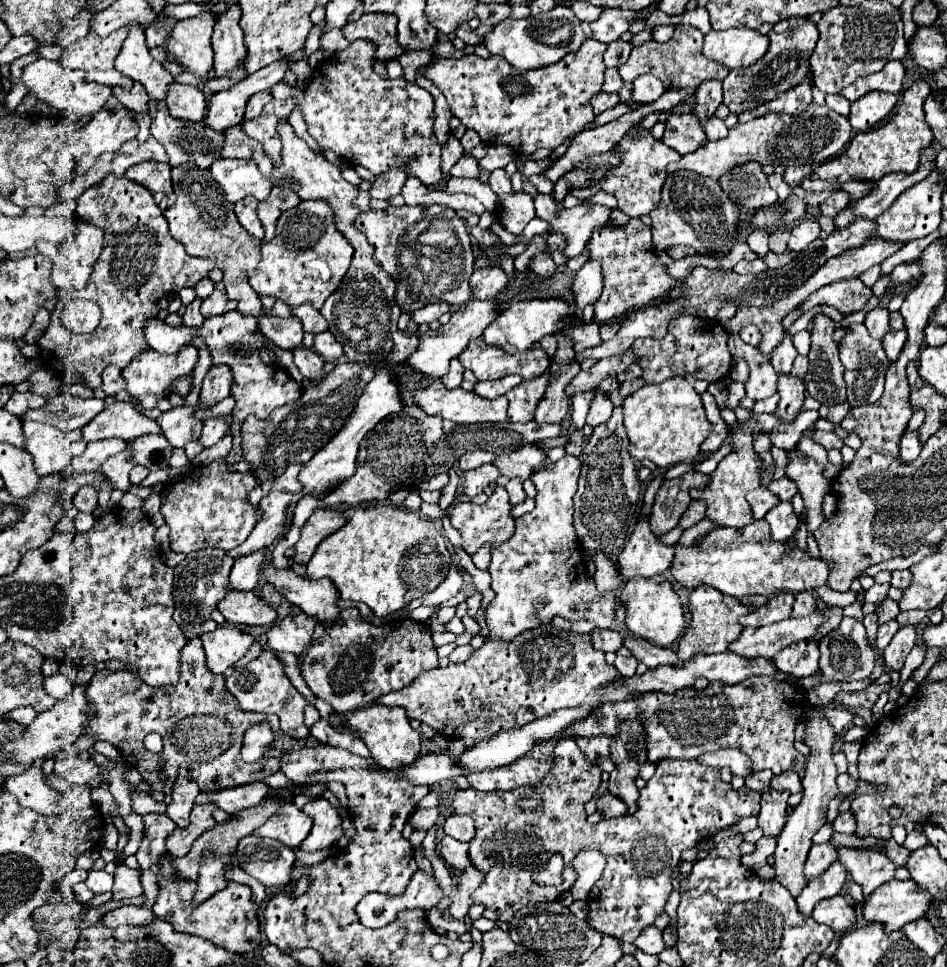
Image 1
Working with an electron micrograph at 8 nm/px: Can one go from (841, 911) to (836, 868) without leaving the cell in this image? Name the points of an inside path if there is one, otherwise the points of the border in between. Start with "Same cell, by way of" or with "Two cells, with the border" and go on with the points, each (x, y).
Two cells, with the border (812, 916), (814, 907), (820, 901), (822, 901), (822, 899), (835, 897), (836, 895), (843, 893)

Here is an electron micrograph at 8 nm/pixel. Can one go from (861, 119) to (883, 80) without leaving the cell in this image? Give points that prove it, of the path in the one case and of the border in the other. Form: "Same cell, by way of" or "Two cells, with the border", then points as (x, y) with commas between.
Two cells, with the border (851, 102), (861, 99), (864, 95), (870, 94), (872, 91), (883, 91), (886, 93), (897, 94)

